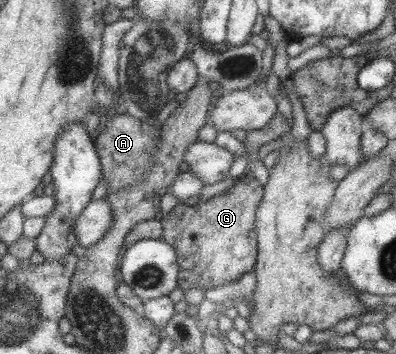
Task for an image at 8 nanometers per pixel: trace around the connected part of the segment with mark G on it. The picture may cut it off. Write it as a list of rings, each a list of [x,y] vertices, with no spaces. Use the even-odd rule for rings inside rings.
[[[244,168],[243,174],[236,178],[233,186],[228,190],[202,202],[199,201],[194,206],[185,205],[179,201],[167,213],[160,215],[161,239],[172,245],[176,253],[177,286],[183,293],[191,288],[199,288],[199,290],[205,291],[227,283],[237,282],[243,274],[254,270],[256,263],[254,213],[263,192],[263,186],[253,178],[253,174],[248,169]]]

